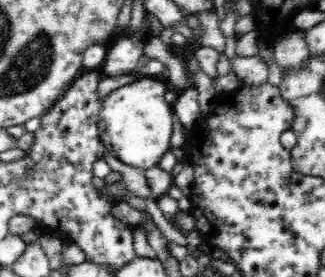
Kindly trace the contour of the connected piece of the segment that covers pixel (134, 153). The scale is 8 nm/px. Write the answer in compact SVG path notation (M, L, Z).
M142 76L110 92L102 100L98 113L100 141L106 151L137 170L158 167L171 150L170 139L174 135L175 113L164 98L169 89L163 79Z

